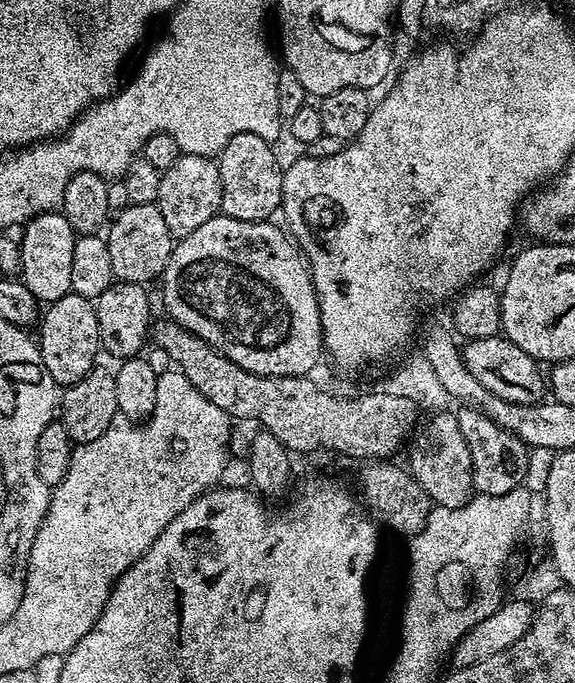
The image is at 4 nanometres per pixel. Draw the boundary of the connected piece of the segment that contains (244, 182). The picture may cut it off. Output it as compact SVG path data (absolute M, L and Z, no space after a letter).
M234 134L218 154L222 198L220 212L239 220L268 220L281 211L284 203L282 164L272 153L273 145L258 134Z

